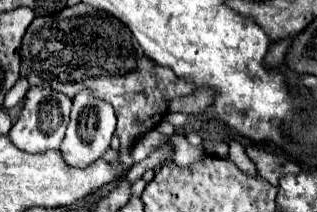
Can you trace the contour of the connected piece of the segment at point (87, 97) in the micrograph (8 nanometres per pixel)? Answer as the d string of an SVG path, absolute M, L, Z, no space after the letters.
M86 88L72 100L70 124L68 124L66 136L60 144L60 152L70 166L78 166L78 168L88 166L94 160L98 160L100 156L104 156L104 152L110 148L110 140L112 140L112 134L116 130L114 108L106 102L94 102L94 100L96 100L94 94Z

